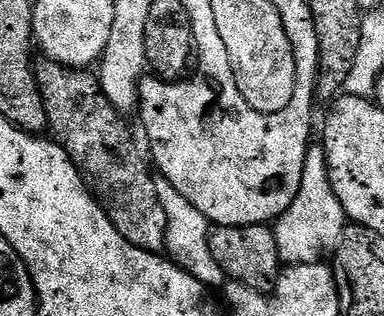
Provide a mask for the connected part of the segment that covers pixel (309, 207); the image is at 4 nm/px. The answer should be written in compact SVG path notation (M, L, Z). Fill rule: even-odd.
M312 145L306 150L304 173L300 177L300 193L296 193L296 201L292 201L292 205L288 205L286 212L273 224L283 264L319 262L325 251L333 252L342 242L342 234L347 225L344 209L332 189L326 150L321 145Z

